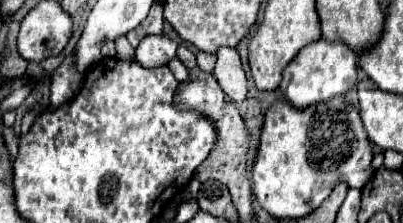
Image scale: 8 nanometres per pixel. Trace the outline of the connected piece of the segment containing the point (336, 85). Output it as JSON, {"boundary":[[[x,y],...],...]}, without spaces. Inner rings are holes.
{"boundary":[[[319,38],[317,42],[311,42],[299,50],[295,60],[291,60],[283,70],[281,80],[281,94],[293,104],[293,106],[309,106],[315,102],[331,100],[333,96],[343,96],[349,88],[353,88],[357,82],[357,54],[353,48],[345,42],[329,42],[325,38]]]}

